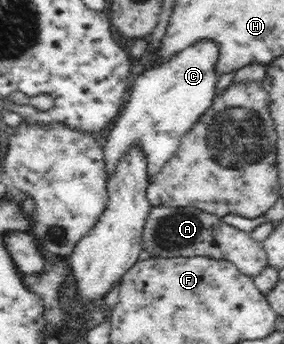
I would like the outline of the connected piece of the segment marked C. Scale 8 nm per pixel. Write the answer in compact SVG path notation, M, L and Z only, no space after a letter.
M211 39L200 40L173 56L168 63L148 69L134 78L130 99L114 120L114 127L104 143L104 172L106 179L112 175L116 163L132 147L144 151L147 163L148 183L170 159L180 143L180 138L195 125L204 111L214 102L216 62L219 47Z

